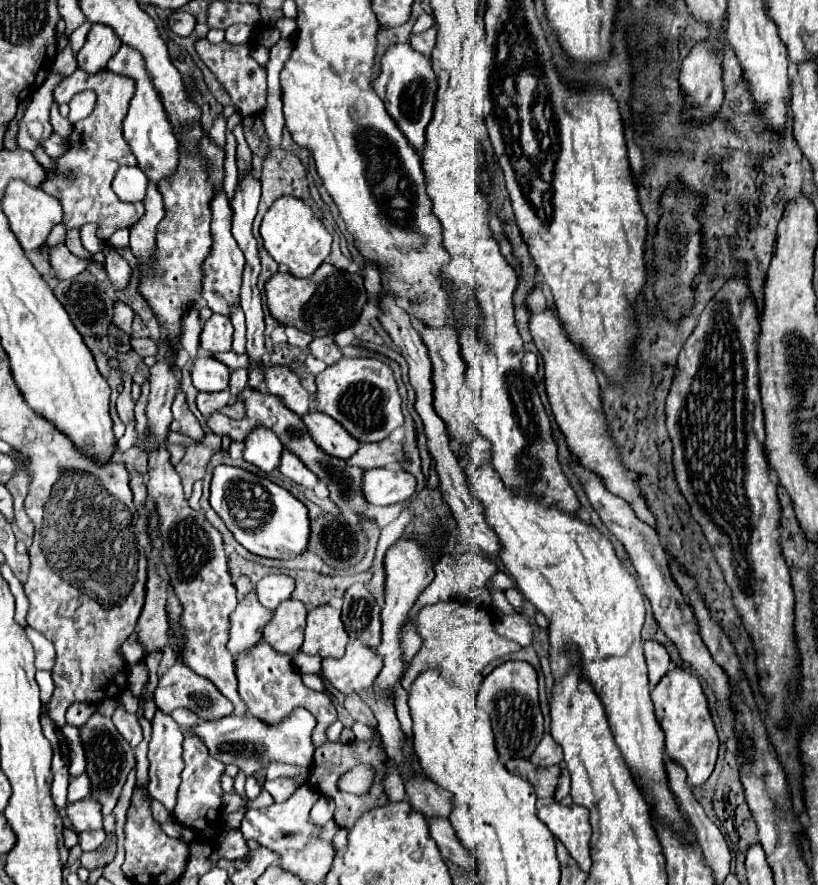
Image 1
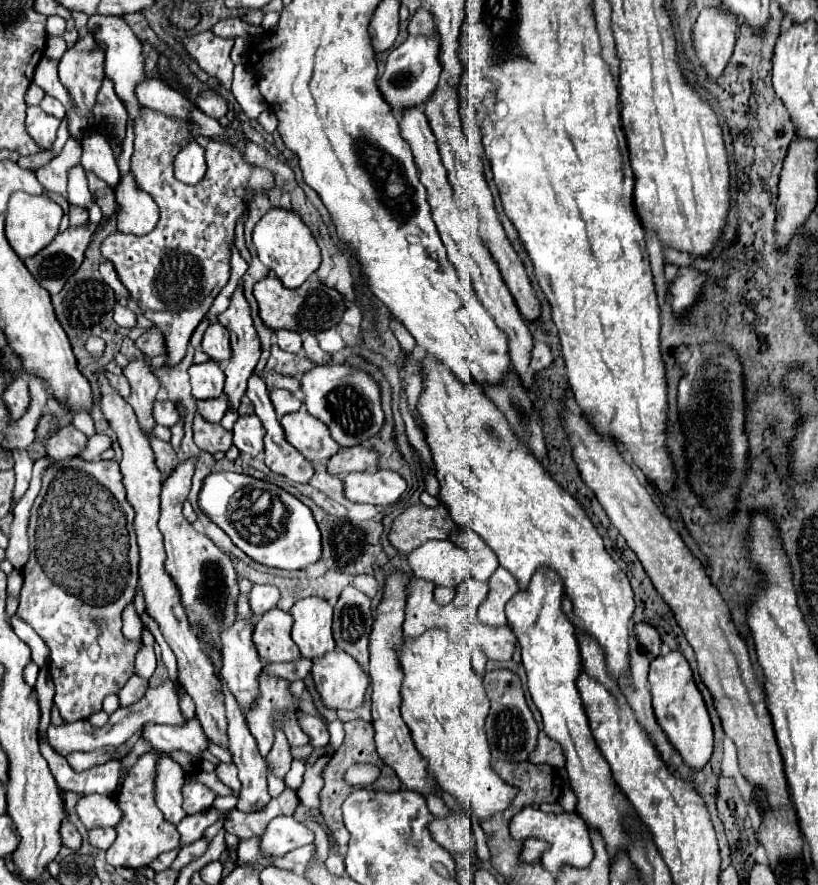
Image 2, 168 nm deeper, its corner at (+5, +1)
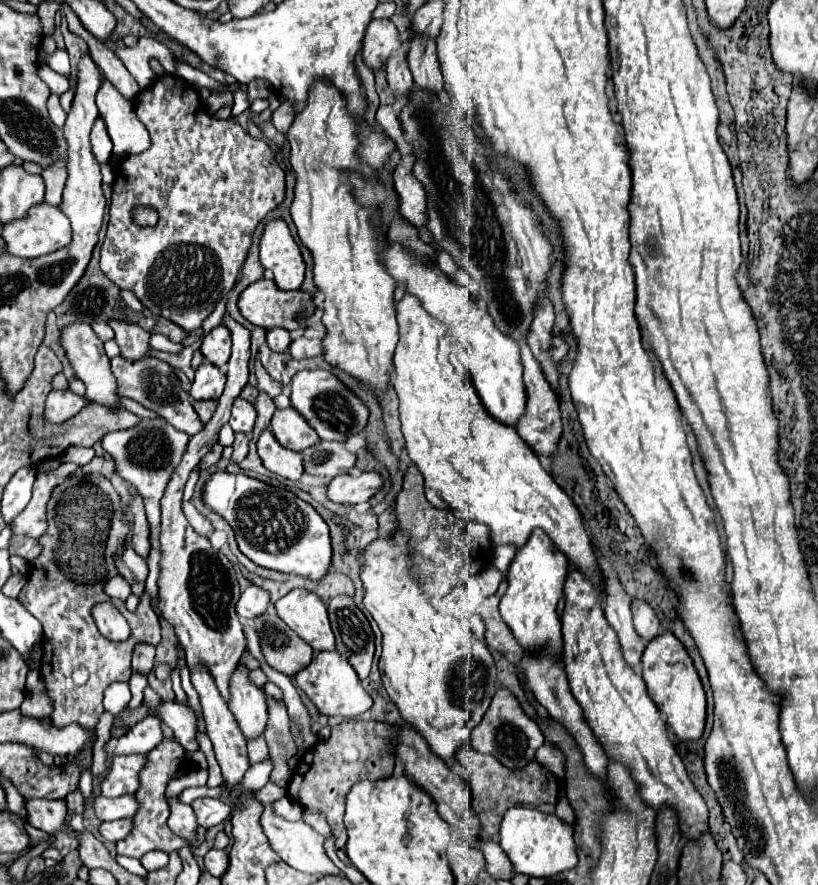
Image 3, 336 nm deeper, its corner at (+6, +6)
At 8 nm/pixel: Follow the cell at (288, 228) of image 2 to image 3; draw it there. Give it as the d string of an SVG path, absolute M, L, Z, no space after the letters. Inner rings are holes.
M274 218L264 226L260 262L274 272L274 282L280 290L296 290L302 286L306 264L300 246L294 242L288 224L282 218Z

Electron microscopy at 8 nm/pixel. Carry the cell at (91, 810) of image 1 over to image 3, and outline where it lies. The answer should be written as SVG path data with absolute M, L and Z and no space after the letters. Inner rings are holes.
M134 794L118 796L118 798L104 798L98 796L92 800L96 818L100 822L106 820L120 820L120 818L132 818L134 810L138 810L138 802L134 800Z

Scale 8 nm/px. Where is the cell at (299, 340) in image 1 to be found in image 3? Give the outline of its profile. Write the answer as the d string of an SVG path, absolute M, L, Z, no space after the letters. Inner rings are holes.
M272 328L268 330L268 346L274 350L274 352L286 352L290 348L290 332L284 330L284 328Z

